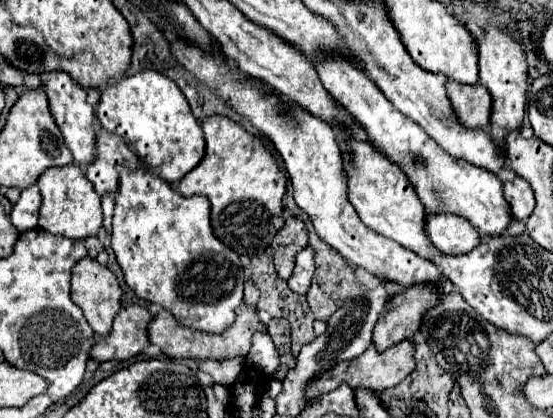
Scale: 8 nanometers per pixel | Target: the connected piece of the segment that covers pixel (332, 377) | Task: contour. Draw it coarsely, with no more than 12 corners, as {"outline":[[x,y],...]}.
{"outline":[[413,341],[383,353],[371,345],[343,361],[311,397],[347,383],[375,391],[395,387],[415,369]]}

